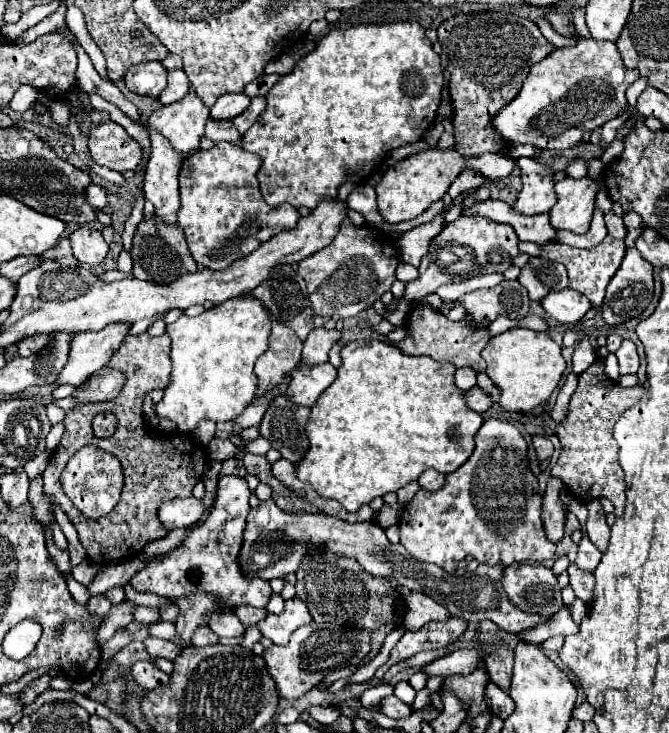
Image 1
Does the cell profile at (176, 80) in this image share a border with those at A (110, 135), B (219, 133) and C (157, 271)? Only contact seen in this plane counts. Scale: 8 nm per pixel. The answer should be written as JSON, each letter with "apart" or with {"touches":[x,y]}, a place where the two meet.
{"A":"apart","B":"apart","C":"apart"}

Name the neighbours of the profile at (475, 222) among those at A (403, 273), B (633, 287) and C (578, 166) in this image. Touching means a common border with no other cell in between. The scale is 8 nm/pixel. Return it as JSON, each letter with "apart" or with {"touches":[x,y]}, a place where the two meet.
{"A":{"touches":[416,277]},"B":"apart","C":"apart"}

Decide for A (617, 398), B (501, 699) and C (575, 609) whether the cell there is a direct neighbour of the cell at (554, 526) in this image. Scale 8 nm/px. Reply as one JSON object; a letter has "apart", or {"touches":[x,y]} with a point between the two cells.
{"A":{"touches":[560,480]},"B":"apart","C":"apart"}

